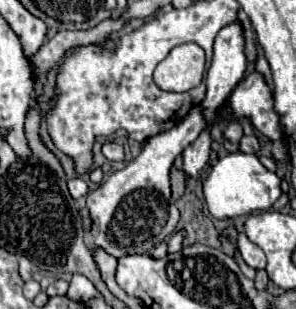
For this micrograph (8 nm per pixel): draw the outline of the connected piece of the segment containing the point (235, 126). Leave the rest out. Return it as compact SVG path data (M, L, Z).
M229 120L229 122L227 122L227 128L225 128L223 134L225 134L227 140L231 140L231 142L239 142L241 136L243 136L243 128L241 128L241 124L239 124L237 120Z

